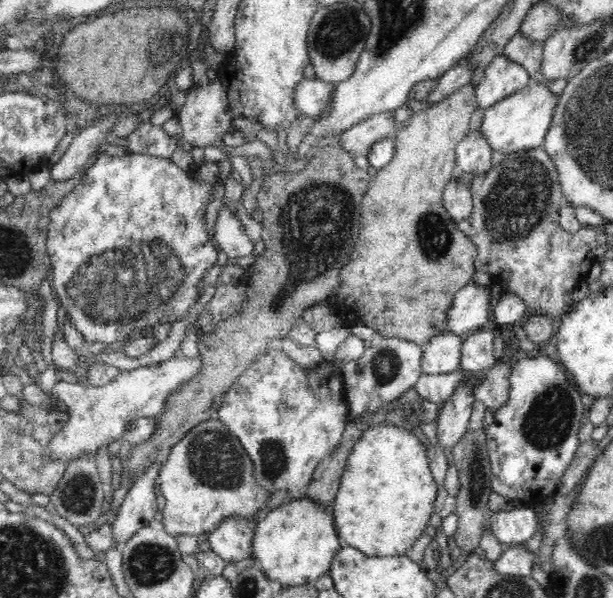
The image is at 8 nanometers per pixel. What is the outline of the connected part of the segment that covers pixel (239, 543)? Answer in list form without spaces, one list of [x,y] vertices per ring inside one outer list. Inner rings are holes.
[[[227,518],[209,533],[212,551],[225,562],[241,562],[251,556],[254,529],[250,520]]]

